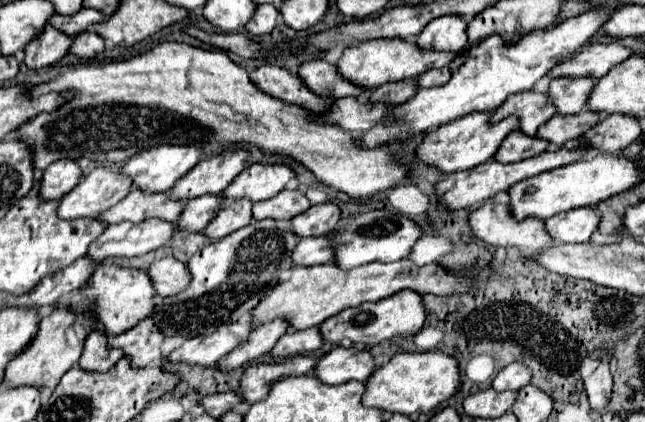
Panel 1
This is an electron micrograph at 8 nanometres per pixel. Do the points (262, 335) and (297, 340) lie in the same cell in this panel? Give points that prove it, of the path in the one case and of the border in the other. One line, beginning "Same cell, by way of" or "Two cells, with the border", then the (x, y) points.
Two cells, with the border (270, 353), (279, 341), (279, 338), (294, 329)

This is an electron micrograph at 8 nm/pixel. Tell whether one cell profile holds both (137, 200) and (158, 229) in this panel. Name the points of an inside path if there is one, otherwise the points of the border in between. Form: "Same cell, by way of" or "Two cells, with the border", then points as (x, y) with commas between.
Two cells, with the border (108, 225), (126, 222), (143, 223), (145, 220), (154, 218), (166, 220), (168, 223), (176, 223)

